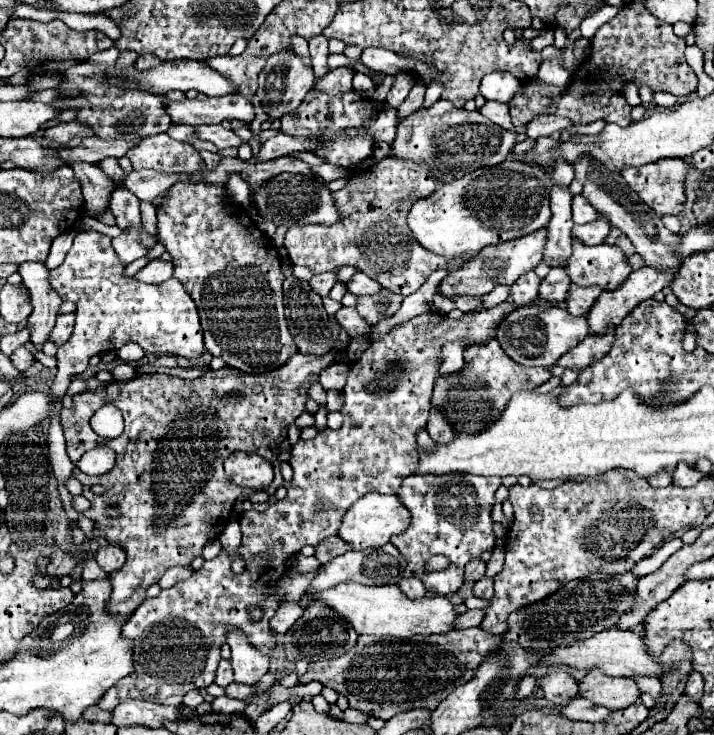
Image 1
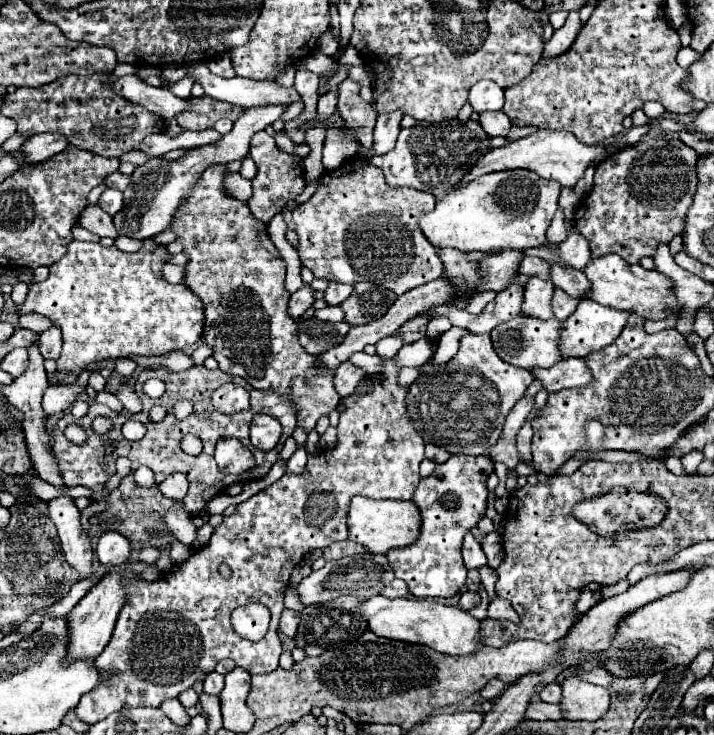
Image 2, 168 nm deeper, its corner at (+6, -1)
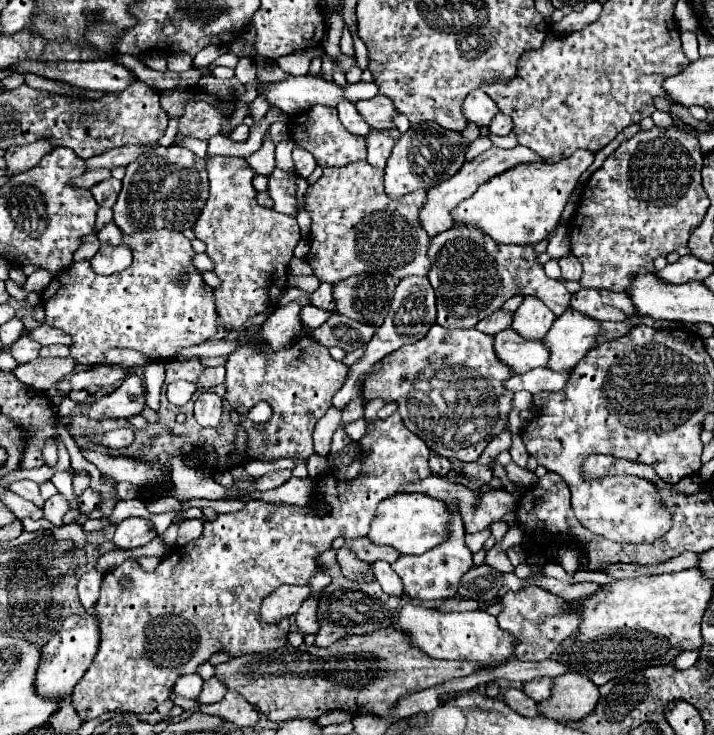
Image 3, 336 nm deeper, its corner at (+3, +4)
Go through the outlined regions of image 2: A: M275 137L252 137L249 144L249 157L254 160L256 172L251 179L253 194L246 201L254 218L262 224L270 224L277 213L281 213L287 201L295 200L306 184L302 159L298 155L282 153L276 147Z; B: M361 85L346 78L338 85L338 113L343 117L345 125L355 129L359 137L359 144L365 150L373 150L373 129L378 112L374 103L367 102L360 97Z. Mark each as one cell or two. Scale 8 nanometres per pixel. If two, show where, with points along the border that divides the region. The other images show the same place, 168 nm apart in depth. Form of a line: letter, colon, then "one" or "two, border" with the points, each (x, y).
A: one
B: one

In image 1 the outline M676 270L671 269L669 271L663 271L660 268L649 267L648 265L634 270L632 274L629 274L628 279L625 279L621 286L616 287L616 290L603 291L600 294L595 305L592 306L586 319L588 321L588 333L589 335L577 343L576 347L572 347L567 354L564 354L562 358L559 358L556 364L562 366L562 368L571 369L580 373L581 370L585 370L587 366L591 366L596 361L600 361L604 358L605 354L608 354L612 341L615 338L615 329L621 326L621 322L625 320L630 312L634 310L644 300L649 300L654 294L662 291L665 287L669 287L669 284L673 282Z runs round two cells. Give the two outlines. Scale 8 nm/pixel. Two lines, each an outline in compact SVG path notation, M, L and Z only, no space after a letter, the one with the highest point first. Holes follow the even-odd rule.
M648 265L634 270L632 274L629 274L628 279L625 279L621 286L616 287L616 290L603 291L600 294L595 305L592 306L586 319L588 321L588 333L589 335L604 335L607 334L609 329L617 329L621 326L621 322L625 320L630 312L634 310L644 300L649 300L654 294L662 291L665 287L669 287L669 284L673 282L676 270L671 269L669 271L663 271L660 268L649 267Z
M609 329L604 335L588 335L582 342L577 343L576 347L572 347L572 350L559 358L556 364L562 368L576 371L578 374L587 366L604 358L604 355L608 354L614 338L615 331L613 329Z

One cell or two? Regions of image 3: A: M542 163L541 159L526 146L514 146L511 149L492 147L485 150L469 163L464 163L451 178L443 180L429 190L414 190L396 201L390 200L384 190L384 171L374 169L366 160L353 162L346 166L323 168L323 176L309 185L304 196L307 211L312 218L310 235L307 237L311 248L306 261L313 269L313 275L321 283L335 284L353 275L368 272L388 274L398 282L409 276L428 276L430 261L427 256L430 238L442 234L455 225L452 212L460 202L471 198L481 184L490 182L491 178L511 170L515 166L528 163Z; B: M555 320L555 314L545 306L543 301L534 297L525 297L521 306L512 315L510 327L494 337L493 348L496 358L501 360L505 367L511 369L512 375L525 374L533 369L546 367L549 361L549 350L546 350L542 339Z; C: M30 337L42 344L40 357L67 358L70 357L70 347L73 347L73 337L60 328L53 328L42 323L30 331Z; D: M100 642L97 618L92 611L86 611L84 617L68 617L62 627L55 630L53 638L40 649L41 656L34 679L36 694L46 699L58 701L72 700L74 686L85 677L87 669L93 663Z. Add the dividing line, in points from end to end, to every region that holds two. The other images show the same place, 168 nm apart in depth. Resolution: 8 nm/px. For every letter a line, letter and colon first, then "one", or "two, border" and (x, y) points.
A: two, border (426, 190), (425, 199), (418, 209), (417, 220), (429, 238)
B: two, border (509, 327), (518, 335), (528, 339), (541, 339)
C: two, border (42, 346), (45, 344), (61, 343), (69, 347)
D: one

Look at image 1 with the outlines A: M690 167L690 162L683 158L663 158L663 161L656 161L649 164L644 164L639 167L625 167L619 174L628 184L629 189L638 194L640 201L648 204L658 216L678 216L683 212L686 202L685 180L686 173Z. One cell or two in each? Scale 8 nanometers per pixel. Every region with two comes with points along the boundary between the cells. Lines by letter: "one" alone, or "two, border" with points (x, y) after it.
A: one

